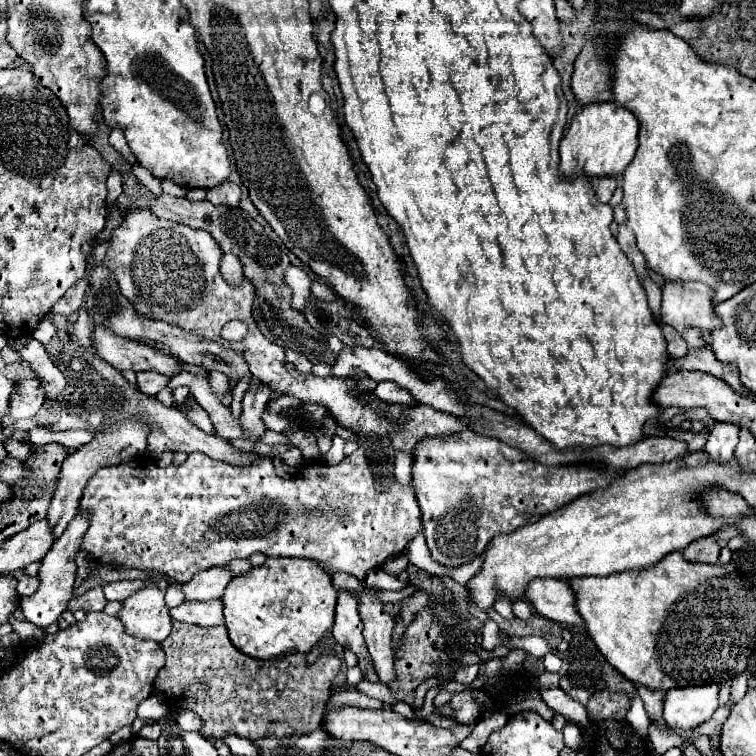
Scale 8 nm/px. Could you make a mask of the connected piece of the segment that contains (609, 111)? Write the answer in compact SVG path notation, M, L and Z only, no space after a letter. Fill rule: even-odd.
M594 102L584 106L572 120L566 136L560 142L560 172L566 178L576 178L578 172L590 176L618 176L630 164L638 148L640 124L636 116L614 102Z

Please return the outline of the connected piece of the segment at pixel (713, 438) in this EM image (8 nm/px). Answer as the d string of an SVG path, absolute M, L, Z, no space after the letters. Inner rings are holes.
M716 422L704 450L712 456L712 460L728 462L734 456L734 448L738 444L738 432L740 432L738 424Z

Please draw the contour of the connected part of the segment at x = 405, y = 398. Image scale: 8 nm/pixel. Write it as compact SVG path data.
M388 380L378 382L378 386L376 386L374 392L376 392L376 396L380 400L392 402L392 404L416 404L416 400L412 398L412 394L406 388L398 386L396 382L388 382Z

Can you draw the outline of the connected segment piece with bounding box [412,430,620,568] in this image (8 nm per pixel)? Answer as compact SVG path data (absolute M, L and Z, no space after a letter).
M464 430L450 436L430 436L420 440L412 450L412 486L416 492L418 506L422 510L422 528L426 536L426 546L434 562L458 568L480 556L490 540L498 534L510 534L524 526L528 518L542 516L552 512L574 498L588 494L588 490L604 488L612 484L620 474L610 474L604 466L586 466L586 464L572 464L572 466L544 466L534 462L518 448L510 448L508 444L480 436L472 430Z

